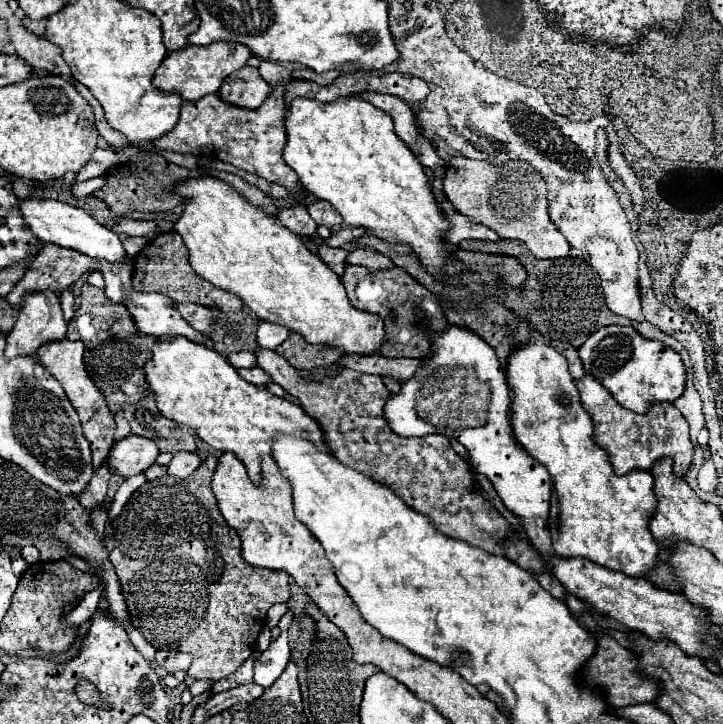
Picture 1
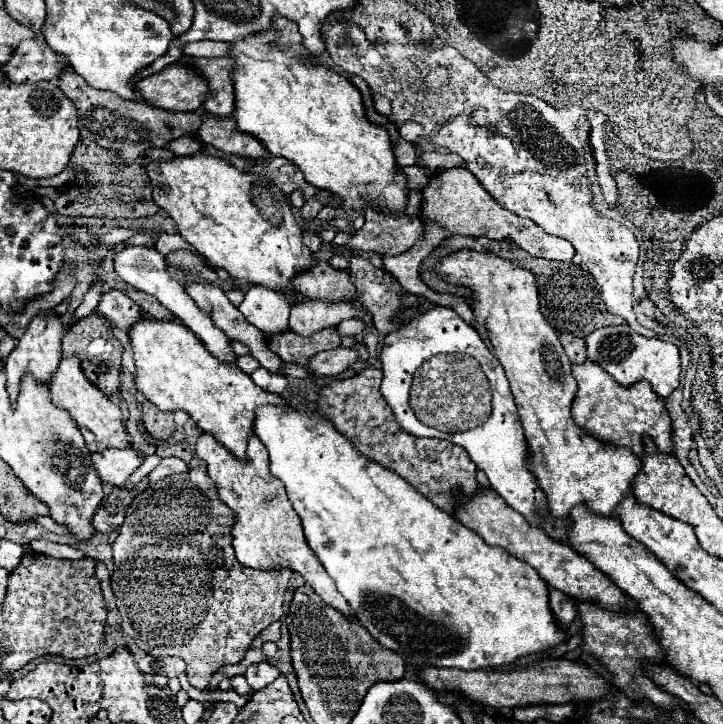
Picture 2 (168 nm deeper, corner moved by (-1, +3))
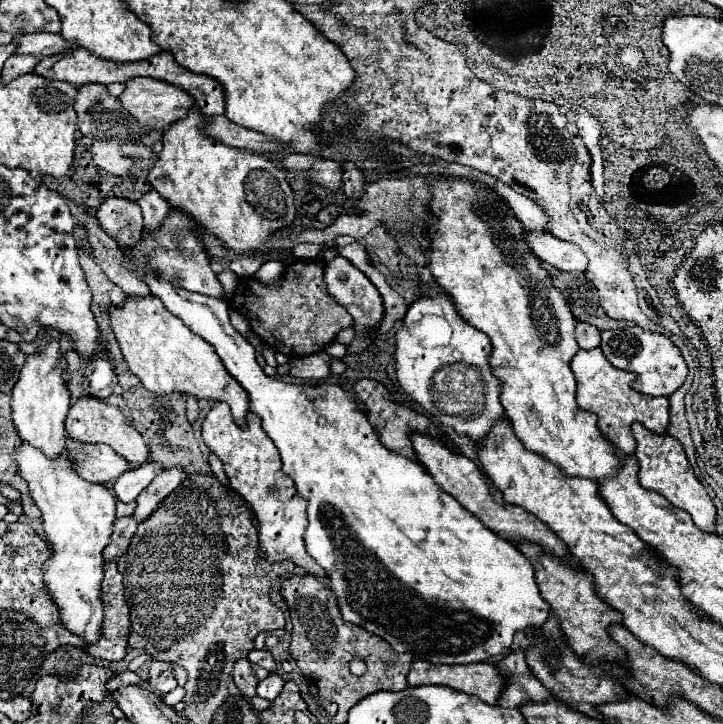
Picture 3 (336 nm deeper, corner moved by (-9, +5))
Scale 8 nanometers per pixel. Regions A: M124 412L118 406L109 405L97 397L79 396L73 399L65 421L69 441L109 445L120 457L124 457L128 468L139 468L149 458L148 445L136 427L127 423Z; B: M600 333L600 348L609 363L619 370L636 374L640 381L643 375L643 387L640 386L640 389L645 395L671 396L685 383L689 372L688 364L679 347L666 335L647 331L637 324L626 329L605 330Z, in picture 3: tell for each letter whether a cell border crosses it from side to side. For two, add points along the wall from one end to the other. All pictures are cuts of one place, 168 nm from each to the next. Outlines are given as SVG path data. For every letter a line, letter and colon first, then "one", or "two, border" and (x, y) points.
A: one
B: one

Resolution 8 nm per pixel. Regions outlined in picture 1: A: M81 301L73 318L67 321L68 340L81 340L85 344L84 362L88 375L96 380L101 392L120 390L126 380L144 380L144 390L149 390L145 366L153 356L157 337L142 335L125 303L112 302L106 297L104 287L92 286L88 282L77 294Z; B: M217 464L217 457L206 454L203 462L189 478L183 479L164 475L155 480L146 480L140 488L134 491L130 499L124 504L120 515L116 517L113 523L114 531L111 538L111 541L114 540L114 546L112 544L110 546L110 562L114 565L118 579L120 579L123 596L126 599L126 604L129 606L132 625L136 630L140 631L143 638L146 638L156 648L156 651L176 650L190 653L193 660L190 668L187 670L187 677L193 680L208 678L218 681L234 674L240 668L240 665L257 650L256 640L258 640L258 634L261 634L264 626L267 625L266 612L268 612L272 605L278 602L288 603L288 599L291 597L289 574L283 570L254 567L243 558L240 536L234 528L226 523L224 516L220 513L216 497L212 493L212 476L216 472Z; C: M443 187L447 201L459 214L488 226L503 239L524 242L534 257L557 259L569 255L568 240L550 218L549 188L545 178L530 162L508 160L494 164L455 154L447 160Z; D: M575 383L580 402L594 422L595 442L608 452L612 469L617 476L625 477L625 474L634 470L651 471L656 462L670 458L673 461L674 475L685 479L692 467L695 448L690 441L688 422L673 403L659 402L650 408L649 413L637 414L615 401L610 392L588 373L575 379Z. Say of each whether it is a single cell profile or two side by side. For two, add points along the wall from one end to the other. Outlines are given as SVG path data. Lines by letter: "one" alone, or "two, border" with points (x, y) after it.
A: one
B: one
C: one
D: one

